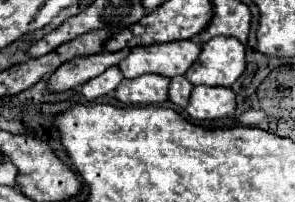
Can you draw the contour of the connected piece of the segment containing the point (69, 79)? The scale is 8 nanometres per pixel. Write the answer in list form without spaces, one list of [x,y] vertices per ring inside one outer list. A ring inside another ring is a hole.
[[[123,48],[119,52],[99,52],[99,54],[91,54],[91,56],[75,56],[75,60],[61,64],[57,68],[57,72],[51,74],[49,86],[55,92],[75,88],[77,84],[83,84],[83,82],[99,76],[107,68],[117,66],[127,54],[129,54],[129,48]]]

